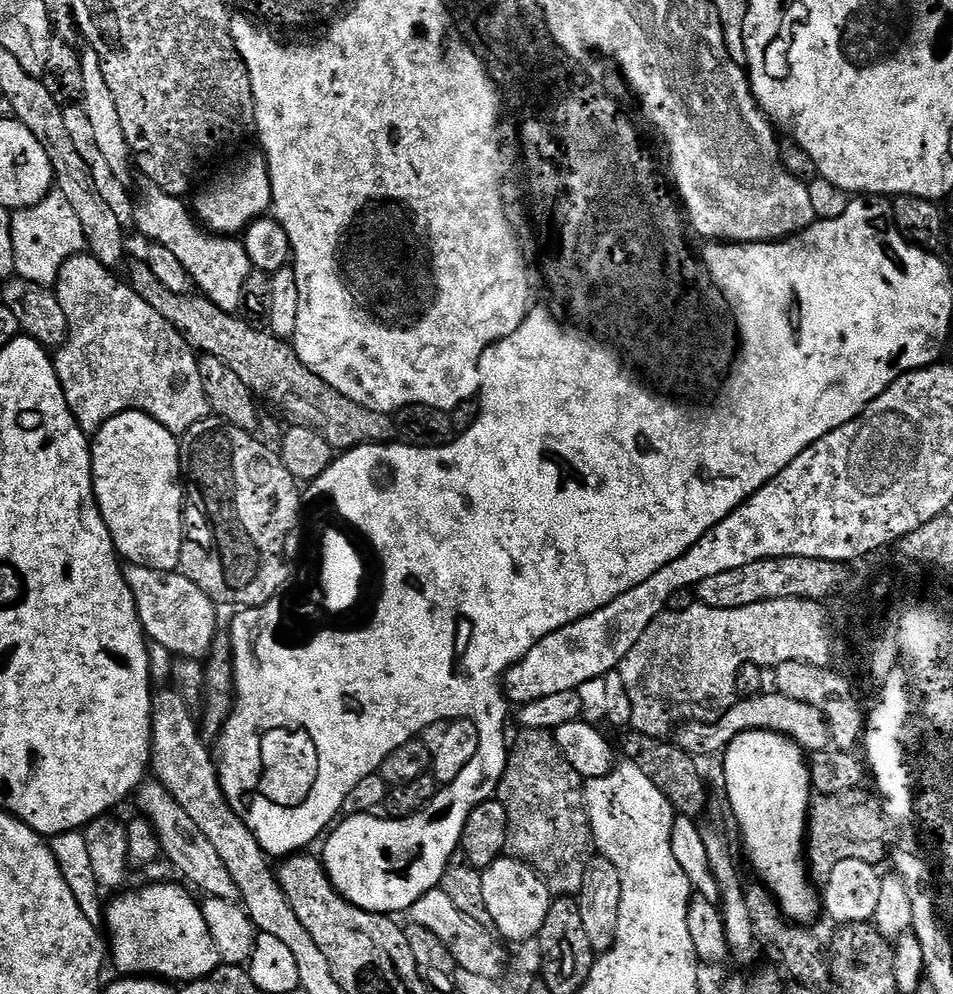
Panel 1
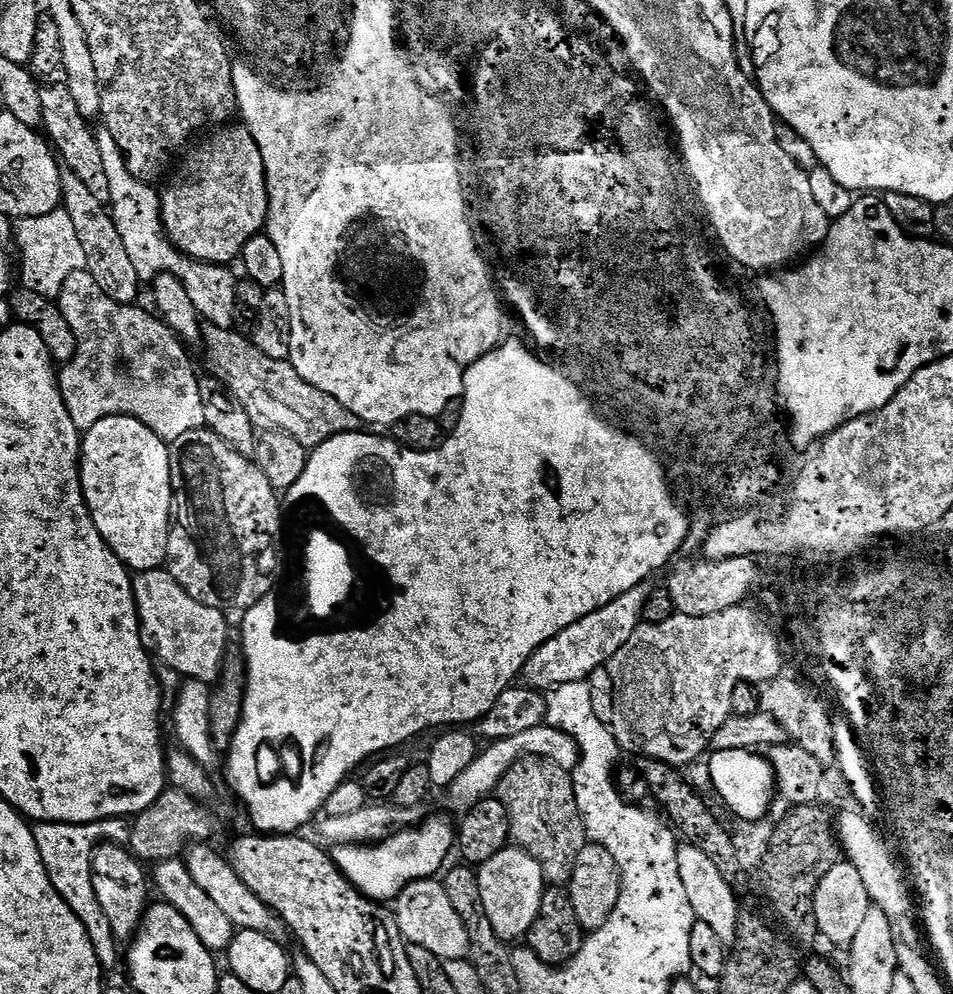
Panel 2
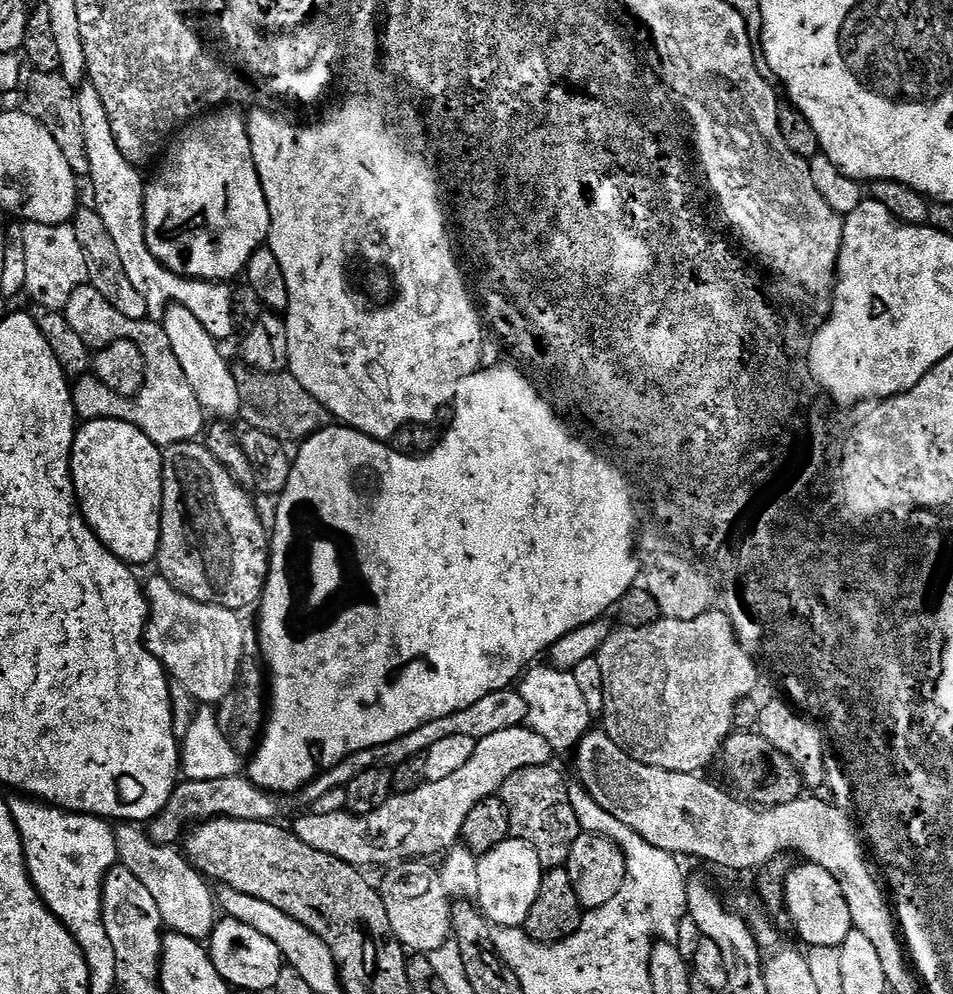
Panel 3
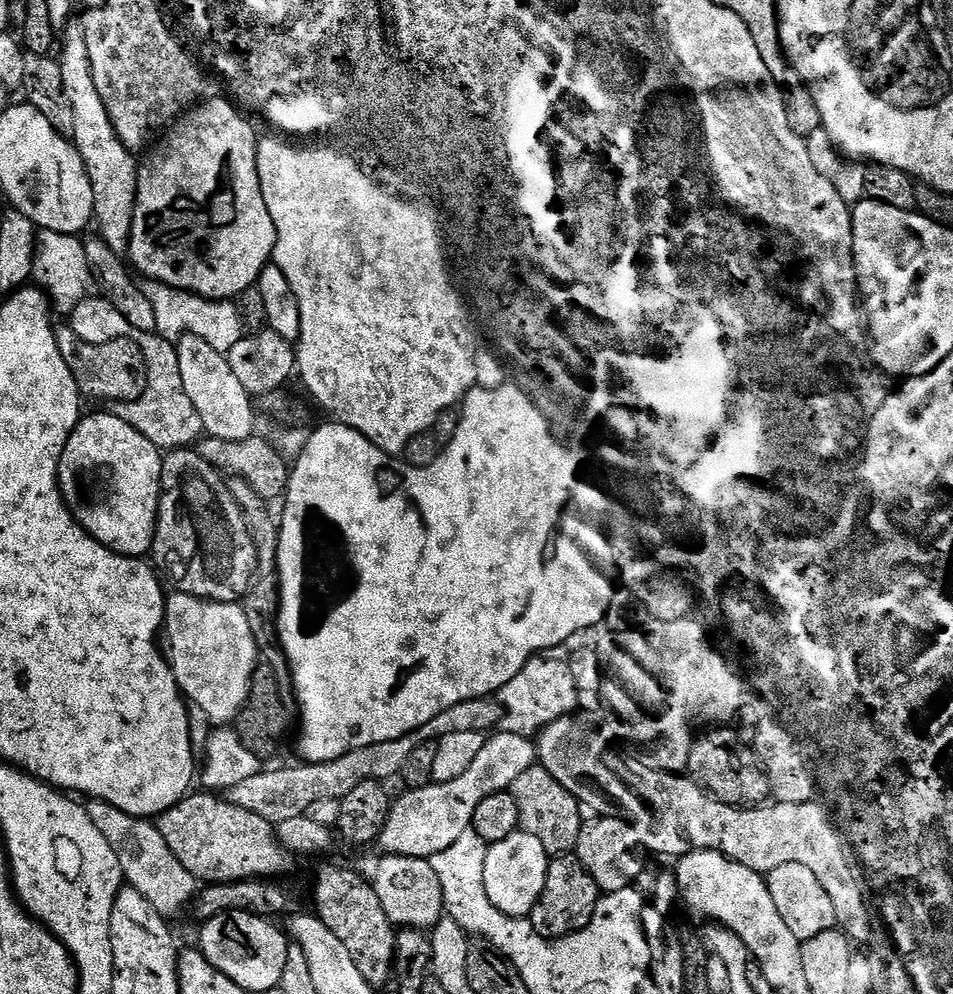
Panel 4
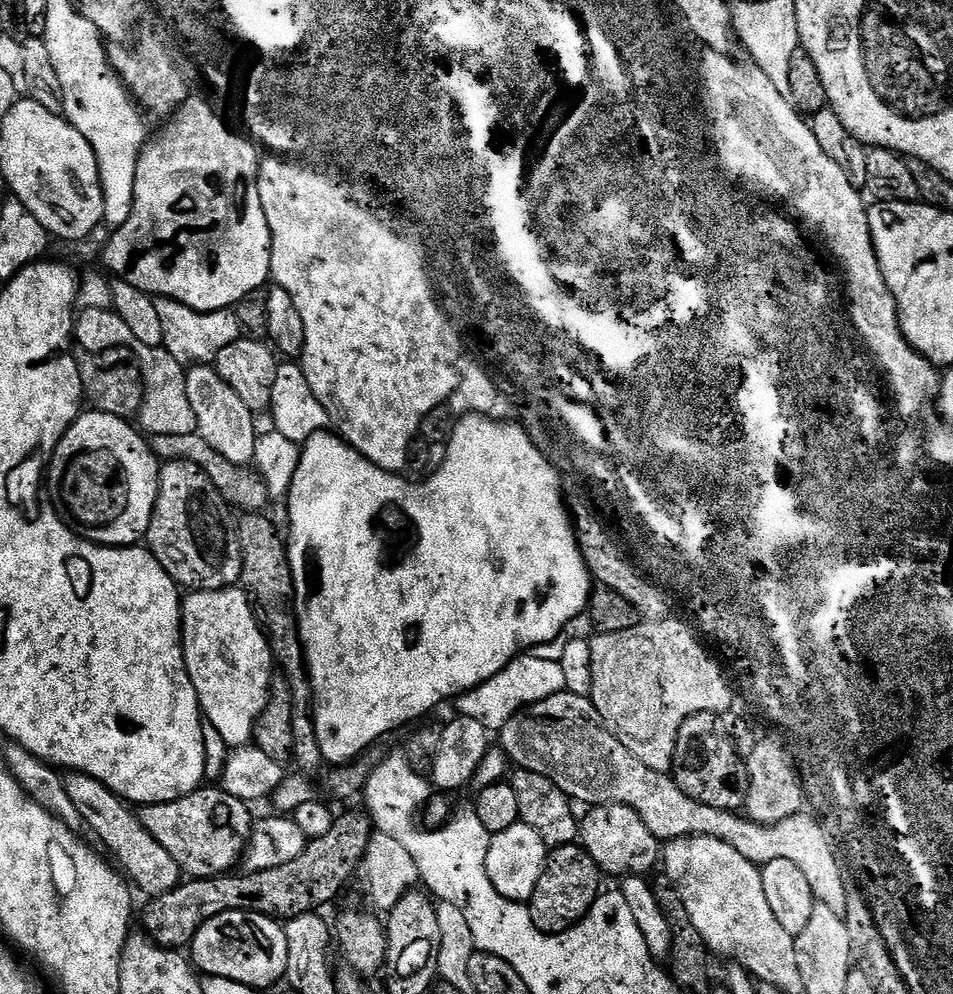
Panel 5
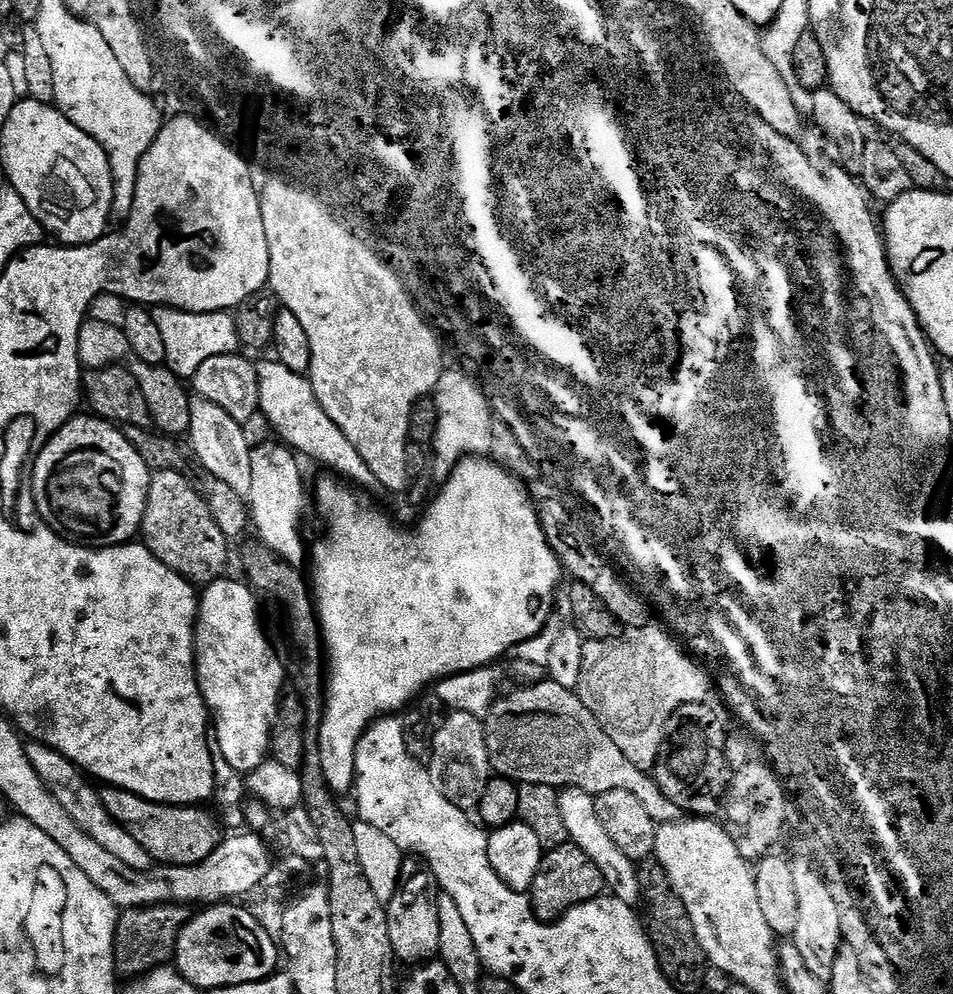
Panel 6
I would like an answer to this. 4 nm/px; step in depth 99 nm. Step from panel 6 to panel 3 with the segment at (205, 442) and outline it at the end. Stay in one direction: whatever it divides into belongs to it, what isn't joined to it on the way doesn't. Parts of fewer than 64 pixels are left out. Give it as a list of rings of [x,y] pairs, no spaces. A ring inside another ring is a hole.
[[[170,304],[164,312],[163,326],[166,330],[166,338],[170,338],[170,347],[174,350],[182,370],[186,373],[186,382],[190,382],[190,390],[194,390],[194,398],[204,407],[205,413],[214,415],[216,418],[239,417],[241,410],[240,395],[238,394],[238,382],[233,365],[228,365],[228,360],[224,357],[221,345],[186,310],[186,306]]]

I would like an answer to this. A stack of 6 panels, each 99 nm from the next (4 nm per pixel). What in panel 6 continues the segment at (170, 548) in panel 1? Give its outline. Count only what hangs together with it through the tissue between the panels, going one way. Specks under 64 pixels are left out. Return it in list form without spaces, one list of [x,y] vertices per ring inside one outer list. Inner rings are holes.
[[[95,414],[87,415],[73,416],[35,453],[34,463],[30,468],[30,496],[36,502],[40,517],[63,540],[72,544],[111,548],[137,539],[144,523],[146,498],[154,472],[117,425],[102,420]]]

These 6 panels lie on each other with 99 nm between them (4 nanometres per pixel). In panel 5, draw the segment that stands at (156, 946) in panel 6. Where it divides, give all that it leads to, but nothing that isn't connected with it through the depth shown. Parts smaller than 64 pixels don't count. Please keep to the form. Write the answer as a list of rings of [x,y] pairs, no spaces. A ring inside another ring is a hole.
[[[367,811],[344,812],[335,817],[326,834],[309,839],[294,862],[286,866],[274,866],[274,870],[244,872],[222,876],[188,878],[174,890],[149,899],[144,908],[143,931],[164,948],[184,950],[191,945],[196,932],[210,918],[227,912],[253,912],[287,922],[307,912],[324,910],[328,903],[343,890],[352,875],[357,875],[363,865],[366,846],[374,831],[371,816]]]

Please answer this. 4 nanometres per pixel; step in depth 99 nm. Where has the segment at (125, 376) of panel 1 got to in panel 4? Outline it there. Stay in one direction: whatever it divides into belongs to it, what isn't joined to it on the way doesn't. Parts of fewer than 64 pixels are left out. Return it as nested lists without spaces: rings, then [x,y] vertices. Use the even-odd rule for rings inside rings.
[[[93,294],[87,300],[78,302],[72,311],[70,323],[78,338],[91,344],[105,344],[123,336],[129,337],[135,344],[139,344],[144,357],[148,359],[148,385],[142,398],[113,403],[111,415],[134,426],[138,434],[150,438],[150,442],[154,442],[154,446],[161,450],[188,448],[205,435],[202,418],[198,418],[194,402],[190,402],[186,386],[182,386],[182,370],[178,367],[178,354],[173,341],[164,340],[155,332],[143,332],[130,326],[130,322],[126,322],[126,318],[122,318],[122,314],[118,314],[118,310],[114,310],[114,306],[100,294]]]

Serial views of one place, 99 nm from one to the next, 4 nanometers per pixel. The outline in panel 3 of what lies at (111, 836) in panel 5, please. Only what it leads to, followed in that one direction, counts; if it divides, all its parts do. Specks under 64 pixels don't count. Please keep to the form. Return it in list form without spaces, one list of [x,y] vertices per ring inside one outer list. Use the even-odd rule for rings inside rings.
[[[120,822],[115,825],[114,831],[119,863],[124,864],[126,870],[130,870],[130,874],[134,874],[134,878],[146,886],[154,902],[158,902],[158,914],[162,914],[165,929],[186,938],[207,941],[216,928],[218,905],[205,876],[188,862],[188,857],[179,847],[154,842],[139,823]]]

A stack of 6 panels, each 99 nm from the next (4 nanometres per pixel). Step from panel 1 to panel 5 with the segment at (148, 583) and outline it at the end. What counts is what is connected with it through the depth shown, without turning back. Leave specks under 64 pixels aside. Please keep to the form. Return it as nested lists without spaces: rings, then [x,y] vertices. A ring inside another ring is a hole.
[[[233,586],[209,592],[189,591],[180,605],[180,643],[184,645],[186,670],[194,682],[203,719],[212,724],[218,734],[222,734],[229,749],[245,747],[252,740],[252,731],[274,691],[274,661],[264,629],[256,620],[243,587]]]

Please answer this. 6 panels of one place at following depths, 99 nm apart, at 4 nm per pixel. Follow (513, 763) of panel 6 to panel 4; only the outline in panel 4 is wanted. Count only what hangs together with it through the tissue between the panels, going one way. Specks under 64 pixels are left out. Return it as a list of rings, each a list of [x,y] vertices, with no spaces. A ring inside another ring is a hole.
[[[573,714],[571,716],[563,716],[554,722],[544,725],[539,729],[538,735],[535,737],[534,745],[536,748],[536,759],[539,767],[546,769],[550,774],[554,774],[554,778],[558,778],[558,782],[562,782],[562,786],[566,786],[566,790],[570,790],[570,794],[574,794],[574,798],[579,800],[585,809],[593,808],[592,812],[597,817],[616,817],[625,820],[636,832],[643,846],[649,853],[657,852],[660,856],[672,856],[671,858],[679,858],[685,856],[686,853],[693,850],[710,850],[711,852],[721,852],[726,858],[730,858],[734,862],[738,862],[742,866],[746,866],[750,870],[767,874],[773,872],[778,866],[786,866],[786,862],[798,862],[798,866],[806,866],[814,874],[814,878],[818,878],[818,882],[822,882],[822,890],[826,890],[826,894],[830,894],[830,902],[834,902],[834,910],[836,911],[837,925],[842,929],[845,936],[853,941],[868,940],[872,936],[872,912],[868,909],[868,904],[864,901],[864,896],[860,891],[866,888],[866,884],[862,881],[862,874],[858,870],[853,869],[852,864],[848,864],[848,856],[846,848],[841,847],[839,841],[831,833],[831,829],[826,827],[827,820],[823,819],[823,813],[819,808],[809,807],[802,804],[778,804],[769,803],[767,806],[757,806],[755,808],[736,808],[733,804],[722,802],[719,798],[710,792],[705,792],[695,780],[684,774],[673,774],[671,772],[660,772],[658,769],[648,769],[642,762],[636,760],[631,755],[623,756],[614,745],[608,741],[608,736],[595,724],[595,719],[589,718],[584,714]]]

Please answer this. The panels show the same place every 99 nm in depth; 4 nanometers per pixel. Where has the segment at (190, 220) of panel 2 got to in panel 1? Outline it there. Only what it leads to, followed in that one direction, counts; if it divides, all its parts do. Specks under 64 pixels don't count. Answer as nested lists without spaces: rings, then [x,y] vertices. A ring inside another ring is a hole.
[[[256,154],[250,157],[245,164],[240,164],[237,168],[222,173],[209,188],[198,192],[195,193],[196,201],[191,201],[190,204],[197,221],[209,233],[217,237],[235,237],[243,233],[253,220],[261,219],[271,209],[272,187],[270,186],[268,163],[265,162],[263,155]]]

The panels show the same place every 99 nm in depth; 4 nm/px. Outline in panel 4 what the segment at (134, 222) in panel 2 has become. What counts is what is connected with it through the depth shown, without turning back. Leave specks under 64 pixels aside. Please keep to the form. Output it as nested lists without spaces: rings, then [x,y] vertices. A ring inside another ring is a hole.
[[[79,27],[72,28],[65,34],[64,49],[58,53],[58,59],[70,106],[74,110],[74,130],[71,135],[94,186],[94,224],[95,227],[100,227],[99,239],[104,240],[110,250],[127,253],[136,205],[137,161],[132,161],[135,160],[133,153],[118,138],[106,106],[98,94],[98,86],[94,86],[84,33]],[[149,279],[140,284],[140,289],[146,298],[150,298],[150,306],[154,306],[155,333],[164,340],[176,342],[181,336],[197,336],[210,342],[214,350],[227,354],[246,334],[242,318],[232,300],[207,300],[205,296],[196,296],[192,292],[183,292]]]

